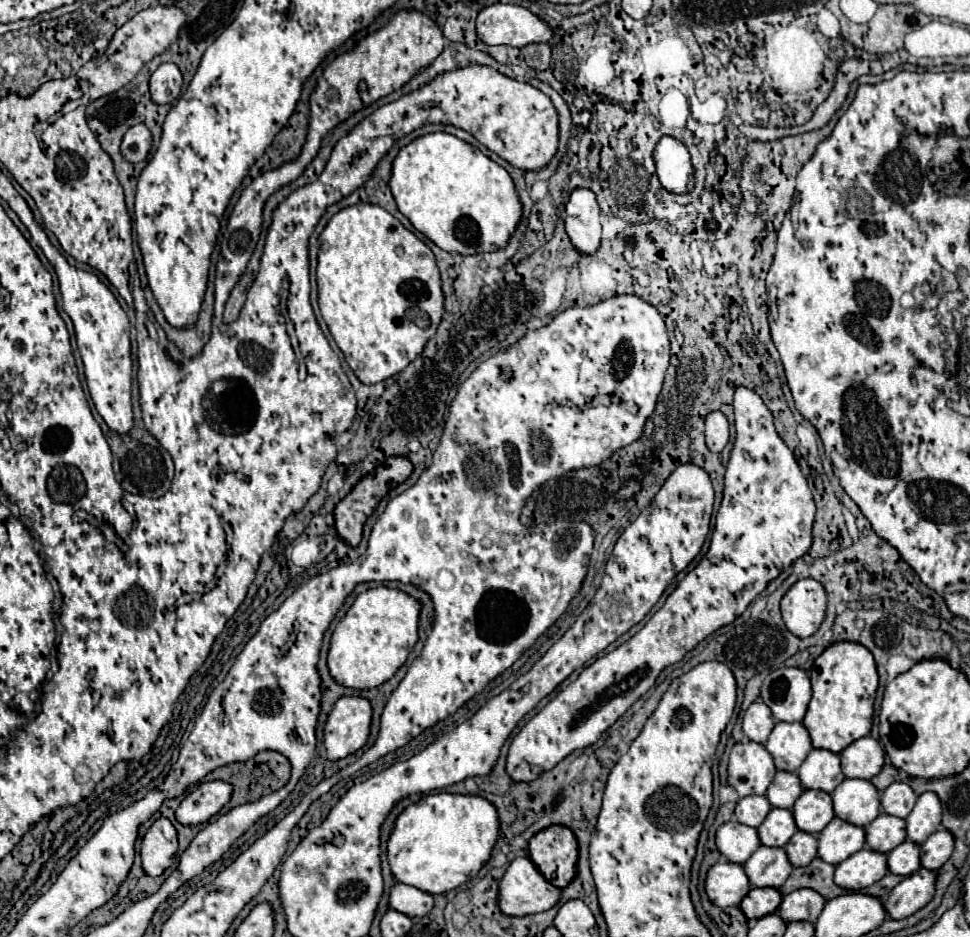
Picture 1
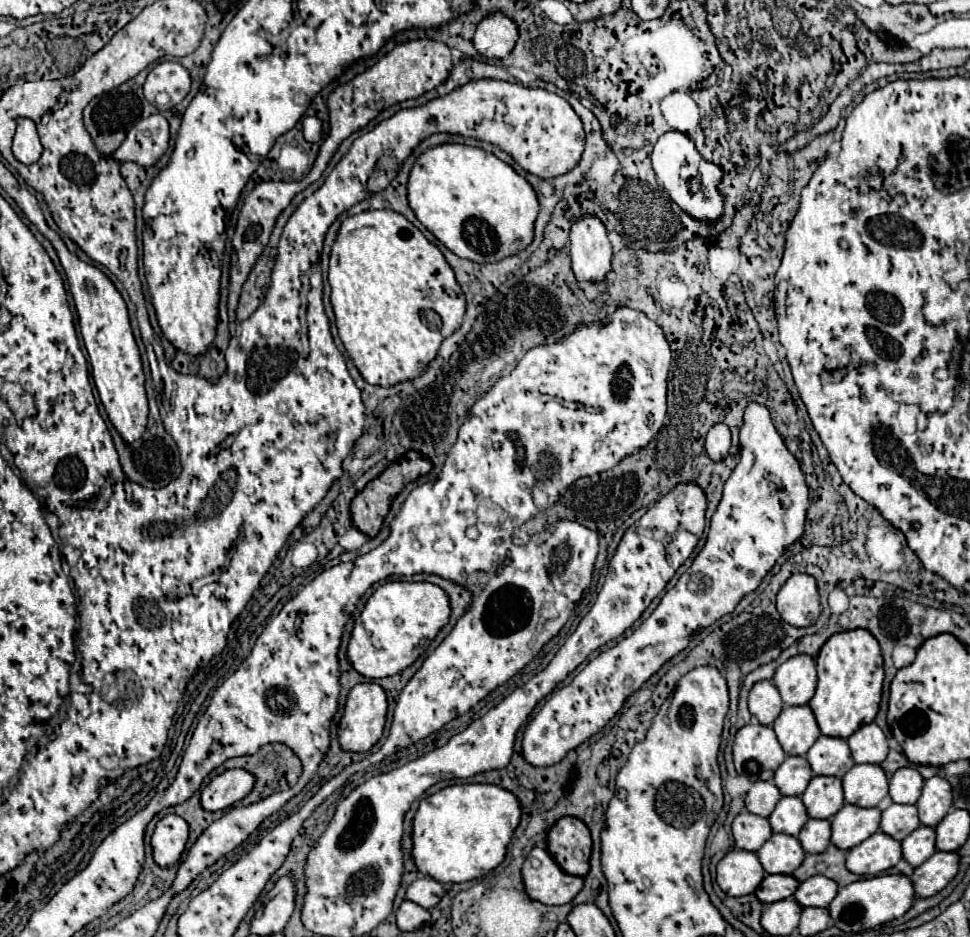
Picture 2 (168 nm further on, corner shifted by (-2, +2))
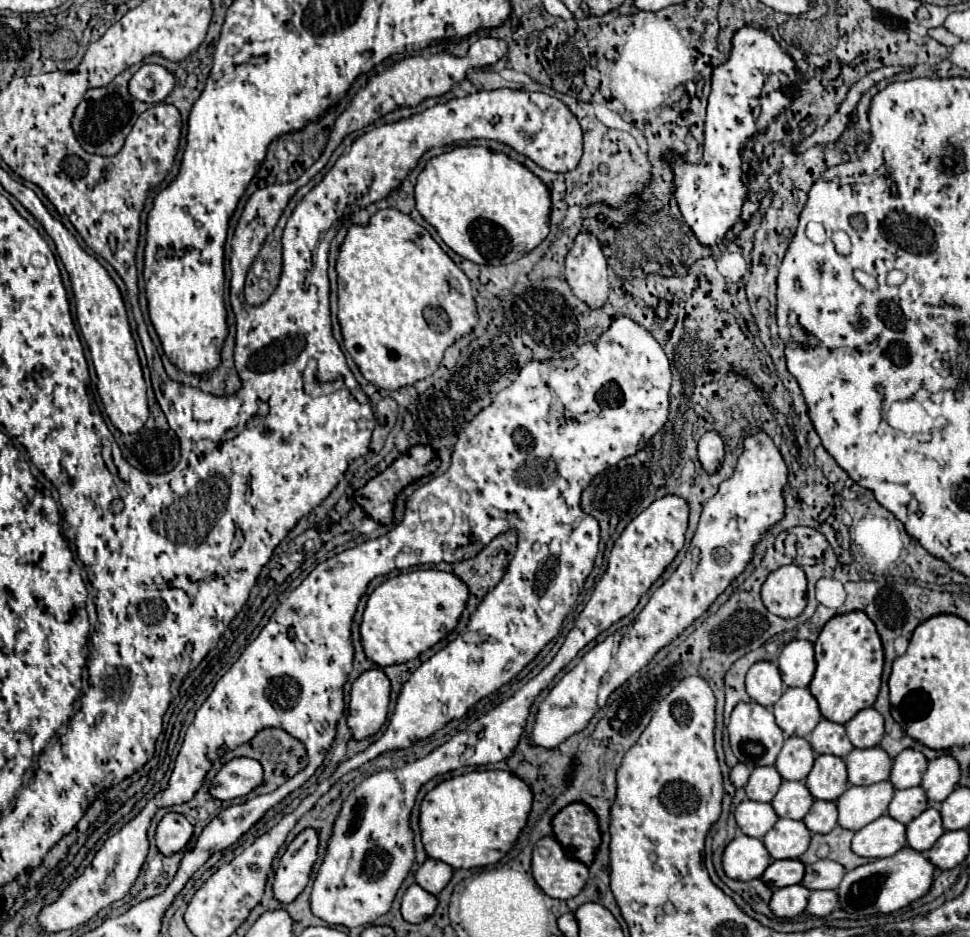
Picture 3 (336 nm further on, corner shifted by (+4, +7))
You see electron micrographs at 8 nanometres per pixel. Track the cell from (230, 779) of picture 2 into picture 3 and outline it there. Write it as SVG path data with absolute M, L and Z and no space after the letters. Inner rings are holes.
M237 757L225 763L221 771L215 775L211 795L221 801L243 797L251 793L257 785L261 785L261 779L263 779L263 767L261 763L257 763L257 759Z

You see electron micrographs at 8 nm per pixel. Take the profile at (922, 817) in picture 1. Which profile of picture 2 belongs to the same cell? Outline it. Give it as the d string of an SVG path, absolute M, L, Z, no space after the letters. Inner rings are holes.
M929 778L925 780L923 792L917 800L917 810L919 810L919 822L923 826L935 828L947 810L951 808L951 786L945 778Z

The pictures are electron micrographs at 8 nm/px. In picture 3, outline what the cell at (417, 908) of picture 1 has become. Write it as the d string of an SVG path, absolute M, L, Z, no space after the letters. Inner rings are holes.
M427 859L419 869L417 869L417 875L415 875L415 883L419 883L425 891L437 895L451 879L453 871L447 863L441 863L437 859Z

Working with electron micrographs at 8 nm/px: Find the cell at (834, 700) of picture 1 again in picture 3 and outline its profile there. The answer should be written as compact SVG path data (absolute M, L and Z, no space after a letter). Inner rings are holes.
M851 611L829 619L815 643L815 659L817 671L809 683L809 689L825 719L847 723L857 711L875 703L881 687L885 653L875 623L863 611Z

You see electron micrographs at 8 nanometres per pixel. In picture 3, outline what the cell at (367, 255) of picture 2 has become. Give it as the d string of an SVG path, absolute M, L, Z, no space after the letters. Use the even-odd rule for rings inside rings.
M397 209L377 211L367 225L353 225L341 245L339 273L339 323L343 341L363 377L387 391L413 385L433 375L447 347L469 335L477 325L477 305L469 277L451 261L427 229Z

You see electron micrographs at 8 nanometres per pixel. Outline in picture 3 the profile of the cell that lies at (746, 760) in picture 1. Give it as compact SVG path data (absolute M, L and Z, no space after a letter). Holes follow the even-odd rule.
M755 701L737 703L737 707L731 713L727 731L729 731L729 741L731 741L731 749L733 749L735 757L741 763L745 763L749 769L759 767L759 765L773 765L783 747L783 741L785 741L783 731L775 723L773 711Z

